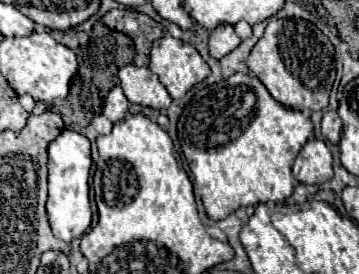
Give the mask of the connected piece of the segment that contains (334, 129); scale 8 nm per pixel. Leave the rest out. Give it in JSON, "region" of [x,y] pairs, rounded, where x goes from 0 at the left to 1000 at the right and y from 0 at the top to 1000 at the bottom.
{"region":[[[919,398],[903,405],[903,427],[897,427],[897,493],[914,515],[925,515],[925,522],[942,522],[947,515],[953,442],[947,442],[947,427],[942,427],[936,405],[919,405]]]}

